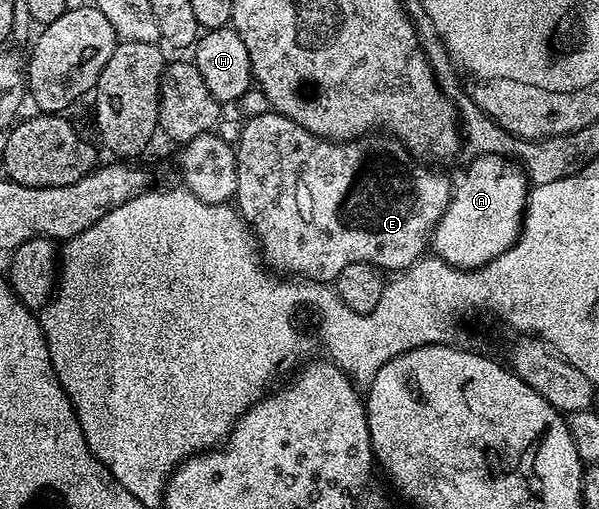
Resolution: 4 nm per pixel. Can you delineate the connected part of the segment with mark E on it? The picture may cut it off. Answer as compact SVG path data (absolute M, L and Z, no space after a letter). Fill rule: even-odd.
M264 109L260 115L255 115L239 131L239 140L234 140L235 160L237 161L237 189L233 200L243 222L250 228L250 232L255 236L255 241L259 245L264 264L272 272L282 273L287 277L302 277L311 280L312 283L334 284L335 278L341 273L341 269L346 269L348 265L358 263L368 263L378 267L384 273L403 273L411 268L420 259L424 258L431 242L431 234L435 231L437 221L445 213L445 209L451 200L453 190L452 180L447 180L439 171L434 171L434 166L420 161L412 155L398 139L386 133L372 133L370 135L360 135L358 139L348 139L346 141L332 141L323 139L320 135L309 133L297 121L285 117L281 113Z

